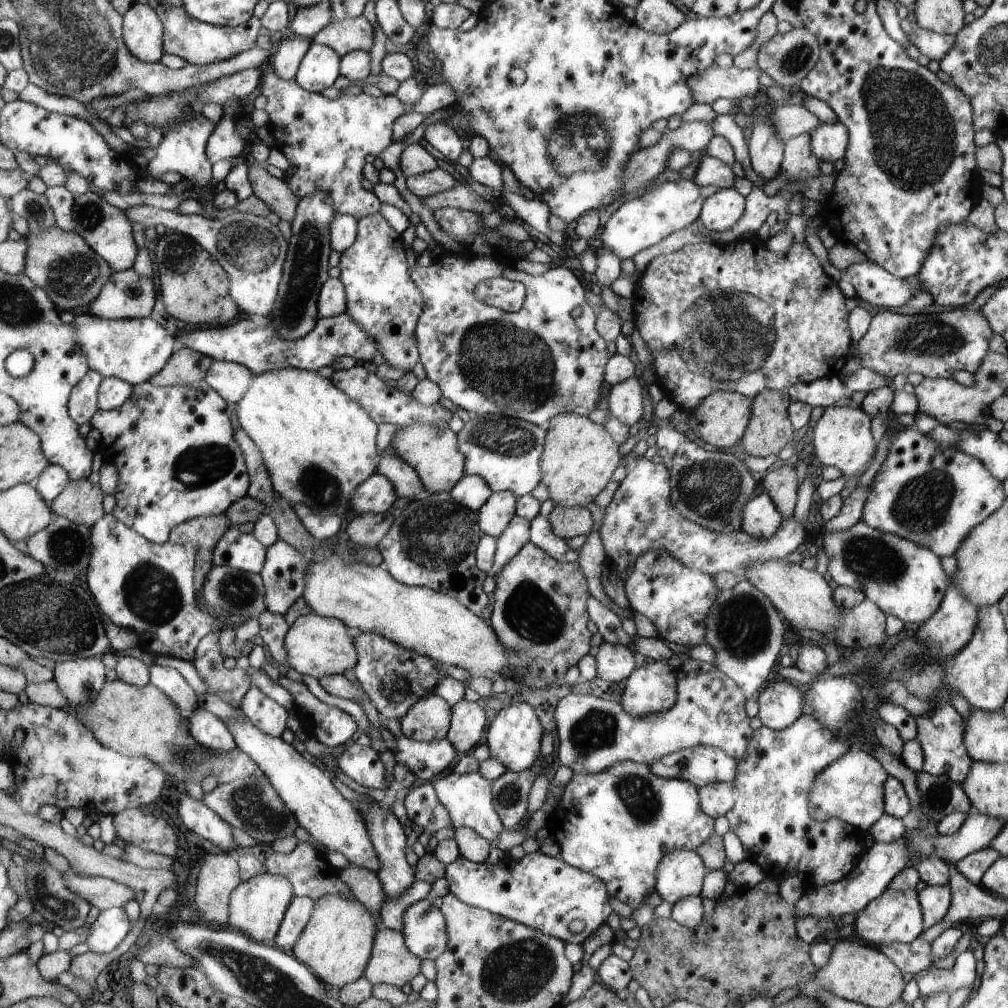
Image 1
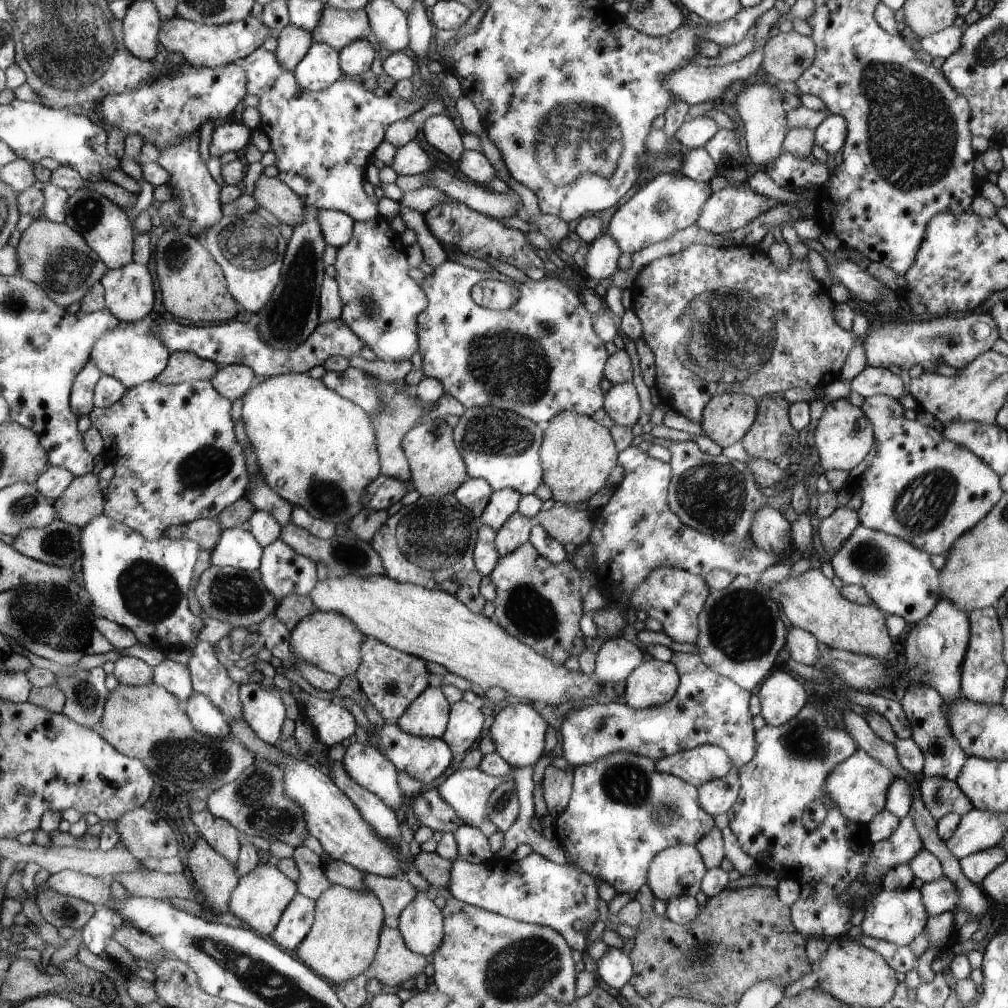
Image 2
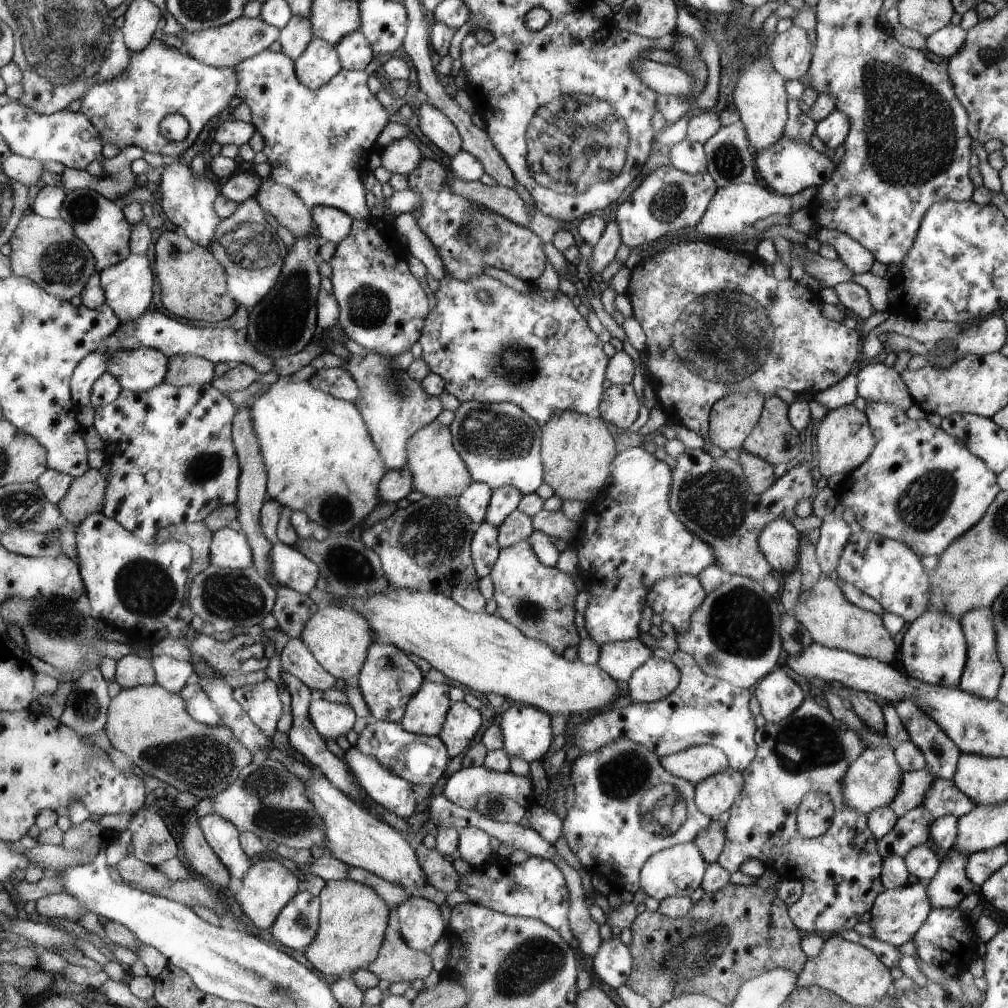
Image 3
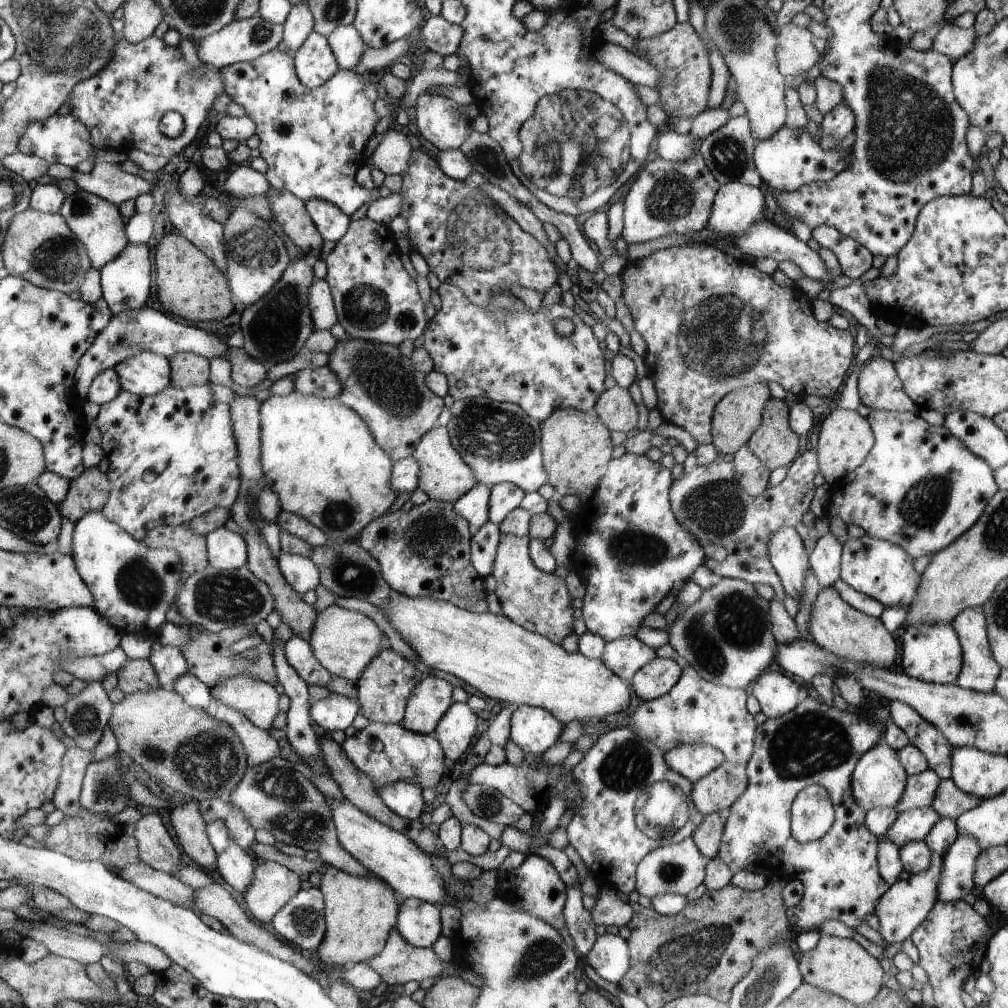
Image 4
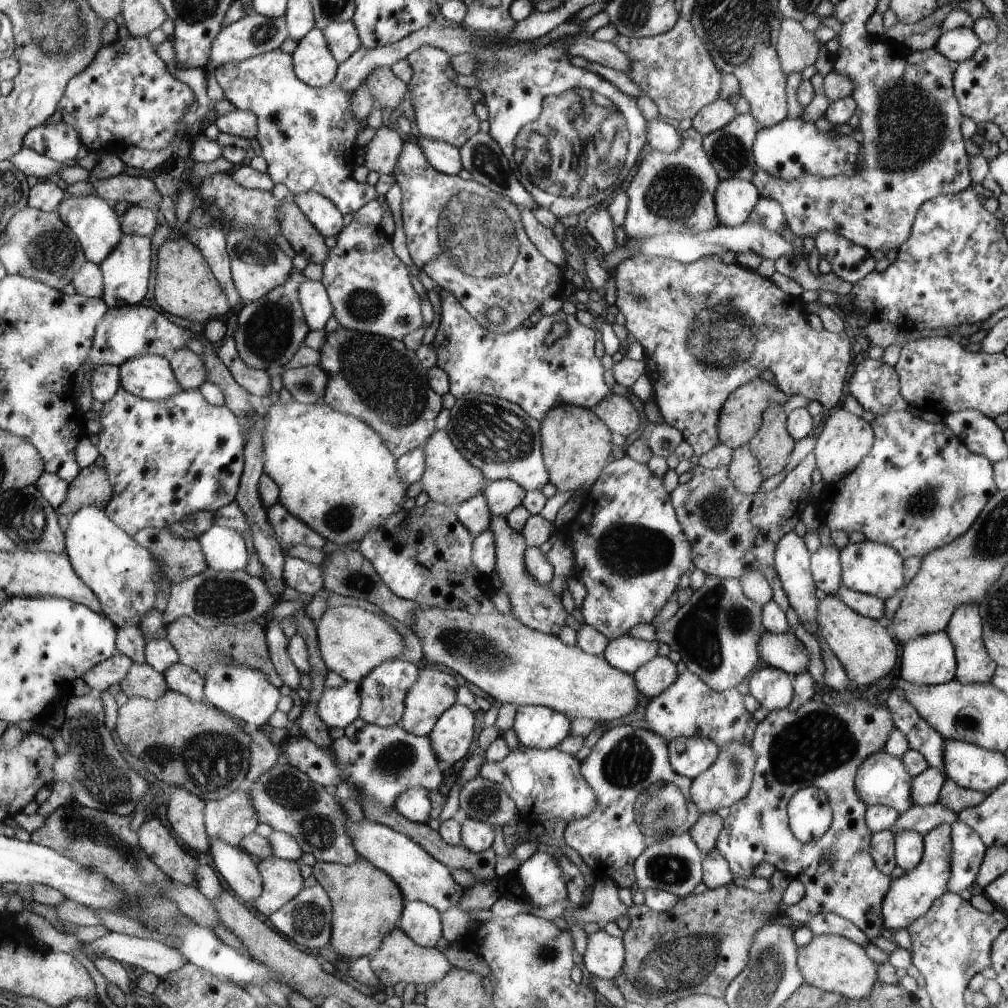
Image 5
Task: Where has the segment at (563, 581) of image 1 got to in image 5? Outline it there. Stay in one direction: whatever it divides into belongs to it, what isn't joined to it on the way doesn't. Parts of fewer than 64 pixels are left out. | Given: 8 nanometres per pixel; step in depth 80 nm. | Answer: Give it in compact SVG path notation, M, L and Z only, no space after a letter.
M492 515L491 531L495 536L496 566L494 571L504 580L500 590L504 590L510 597L512 604L510 614L534 630L558 636L558 632L564 628L564 622L566 622L566 610L560 604L560 600L552 594L550 585L544 586L534 576L527 573L525 554L528 546L523 534L514 530L508 524L507 518L502 515Z

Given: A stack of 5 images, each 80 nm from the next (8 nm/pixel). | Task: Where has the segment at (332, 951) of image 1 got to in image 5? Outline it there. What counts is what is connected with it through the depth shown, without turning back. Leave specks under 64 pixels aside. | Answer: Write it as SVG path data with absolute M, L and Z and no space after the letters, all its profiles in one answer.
M358 857L356 862L349 865L317 861L311 873L322 888L328 893L333 906L333 919L331 945L337 954L344 958L360 958L364 955L372 956L379 946L402 923L403 910L408 901L404 898L403 891L396 884L395 879L385 873L380 867L374 866L364 857Z

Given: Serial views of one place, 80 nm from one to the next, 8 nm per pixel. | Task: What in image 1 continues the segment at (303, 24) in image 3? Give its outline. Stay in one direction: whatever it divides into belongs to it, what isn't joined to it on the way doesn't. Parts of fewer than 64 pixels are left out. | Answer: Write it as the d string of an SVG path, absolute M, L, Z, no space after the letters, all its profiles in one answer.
M290 30L276 39L276 52L272 55L272 66L283 79L293 79L305 52L312 44L310 37L296 34Z

